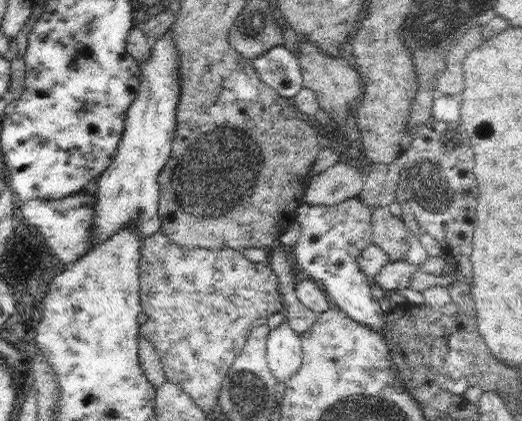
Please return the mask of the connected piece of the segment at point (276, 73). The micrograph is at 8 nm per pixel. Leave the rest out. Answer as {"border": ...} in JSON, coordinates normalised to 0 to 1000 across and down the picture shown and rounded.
{"border":[[[521,112],[483,150],[502,192],[540,230],[559,235],[582,209],[569,133],[548,112]]]}

